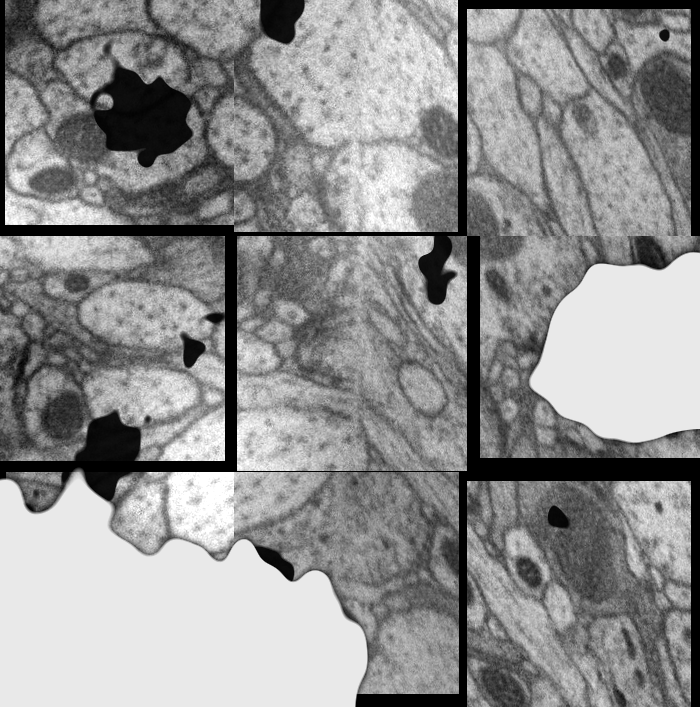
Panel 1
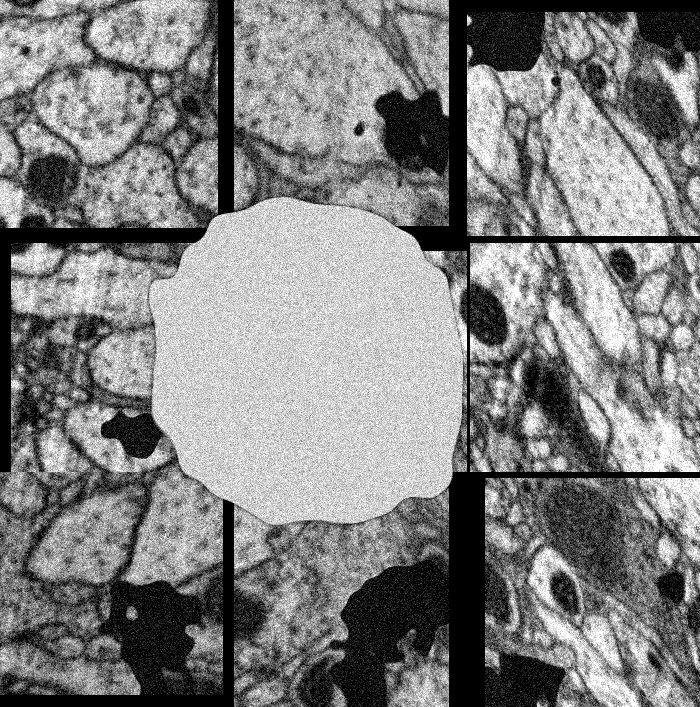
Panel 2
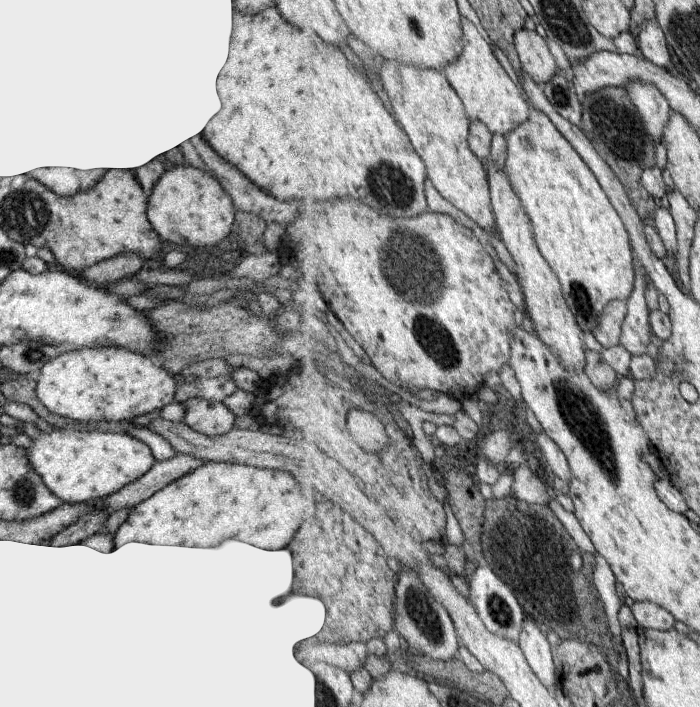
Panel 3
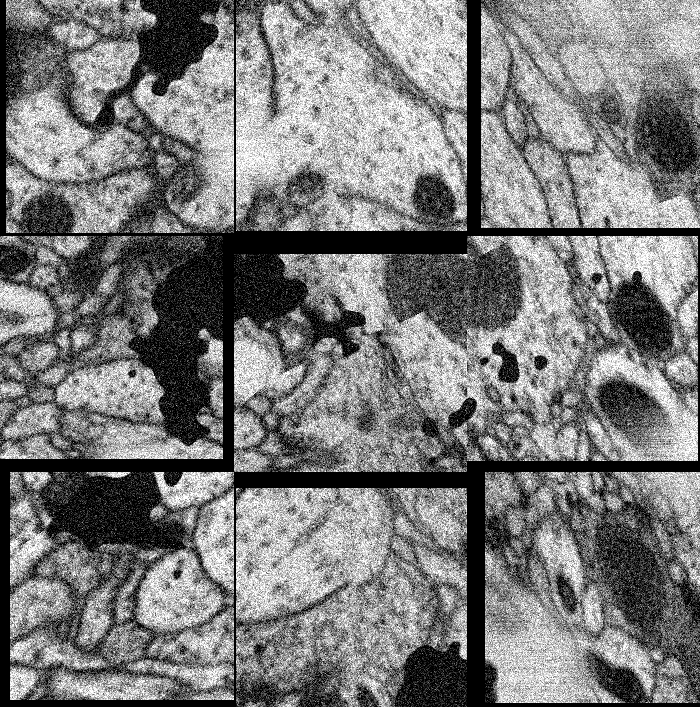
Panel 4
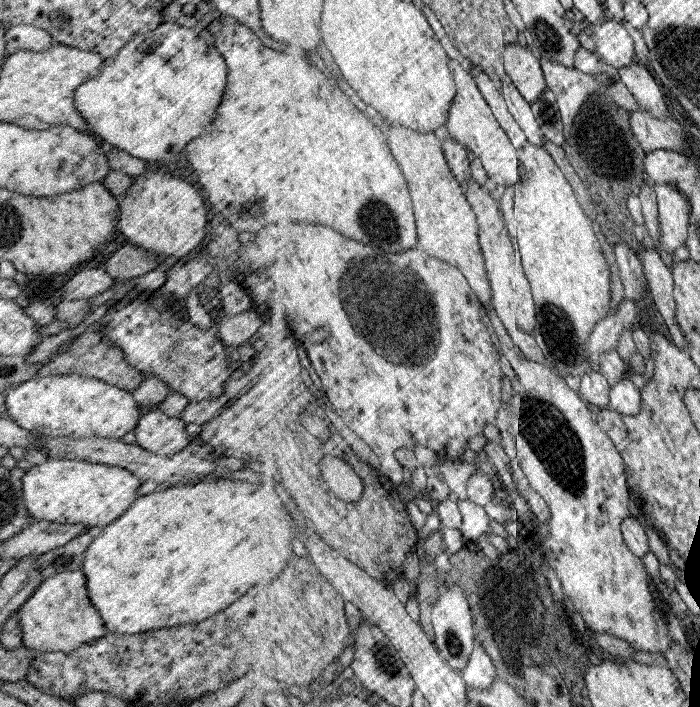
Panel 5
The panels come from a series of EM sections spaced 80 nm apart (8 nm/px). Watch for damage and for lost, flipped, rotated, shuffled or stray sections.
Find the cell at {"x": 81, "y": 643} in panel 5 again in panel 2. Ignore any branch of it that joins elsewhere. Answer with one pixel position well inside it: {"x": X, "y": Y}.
{"x": 90, "y": 541}

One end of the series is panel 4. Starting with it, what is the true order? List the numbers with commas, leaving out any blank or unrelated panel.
4, 5, 1, 3, 2

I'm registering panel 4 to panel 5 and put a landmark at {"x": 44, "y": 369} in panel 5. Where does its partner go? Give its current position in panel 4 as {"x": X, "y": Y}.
{"x": 87, "y": 354}

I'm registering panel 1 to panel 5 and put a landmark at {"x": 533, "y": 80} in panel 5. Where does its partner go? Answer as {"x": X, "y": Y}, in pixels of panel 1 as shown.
{"x": 606, "y": 32}

